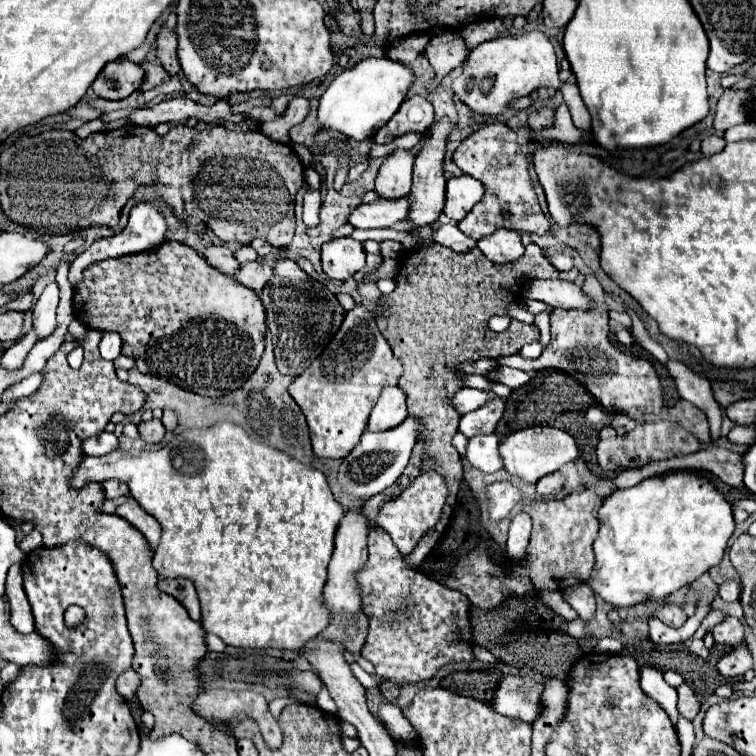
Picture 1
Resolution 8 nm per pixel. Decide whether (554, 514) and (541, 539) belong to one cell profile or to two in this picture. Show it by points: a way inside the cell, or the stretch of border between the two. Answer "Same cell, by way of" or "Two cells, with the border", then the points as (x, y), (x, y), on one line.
Same cell, by way of (551, 530)

